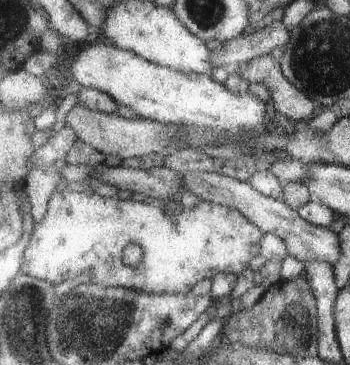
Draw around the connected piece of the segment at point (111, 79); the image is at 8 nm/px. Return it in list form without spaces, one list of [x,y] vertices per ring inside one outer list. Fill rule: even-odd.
[[[91,39],[90,44],[82,52],[79,52],[77,57],[73,58],[68,70],[71,70],[71,72],[65,72],[65,79],[75,80],[81,83],[83,87],[102,90],[110,94],[118,104],[123,104],[133,110],[135,115],[168,125],[186,126],[191,124],[228,131],[252,131],[255,126],[259,126],[265,120],[267,114],[265,104],[259,98],[255,98],[250,93],[247,95],[232,93],[224,84],[217,82],[208,74],[186,73],[185,71],[167,68],[152,63],[131,50],[111,46],[103,40],[95,41]]]

